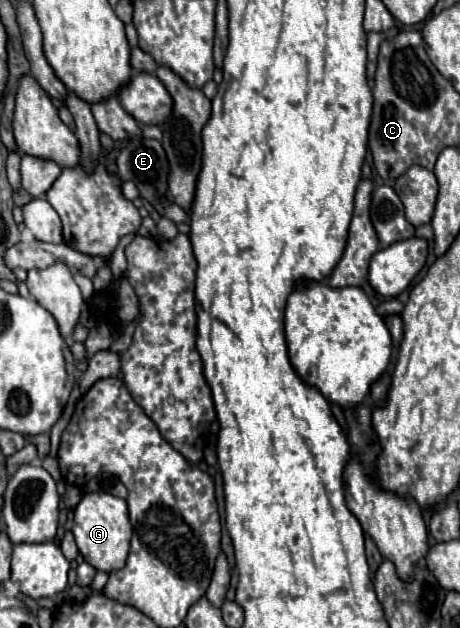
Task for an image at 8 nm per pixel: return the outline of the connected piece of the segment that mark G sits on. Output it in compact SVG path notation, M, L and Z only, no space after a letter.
M108 492L84 494L74 510L72 532L74 532L80 554L96 570L112 572L112 570L120 570L126 564L128 550L130 550L130 538L132 538L132 526L128 520L126 500L112 496Z

